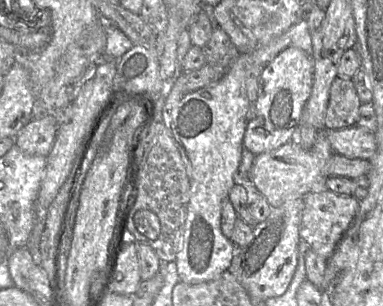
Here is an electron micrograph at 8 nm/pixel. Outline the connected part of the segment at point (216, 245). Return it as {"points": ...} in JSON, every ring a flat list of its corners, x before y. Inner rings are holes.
{"points":[[306,18,290,27,285,33,273,39,266,46,251,53,240,54,217,83,189,93,182,93,177,88,173,88,173,85,168,88,168,94,162,109,162,121,174,139,189,181,189,201,187,204,183,243,174,261,182,282,197,284,212,280,227,271,231,265,235,245,221,230,221,210,223,201,229,198,229,192,235,184,234,174,238,170,241,161,246,125,253,118,253,106,249,105,246,95,246,70,252,66,266,66,281,51,290,46,299,48,312,56,311,33]]}

